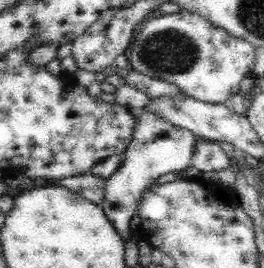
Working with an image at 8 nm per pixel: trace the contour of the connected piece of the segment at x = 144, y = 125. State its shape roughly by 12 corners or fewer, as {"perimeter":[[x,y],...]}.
{"perimeter":[[142,111],[101,204],[125,243],[144,192],[198,139]]}

